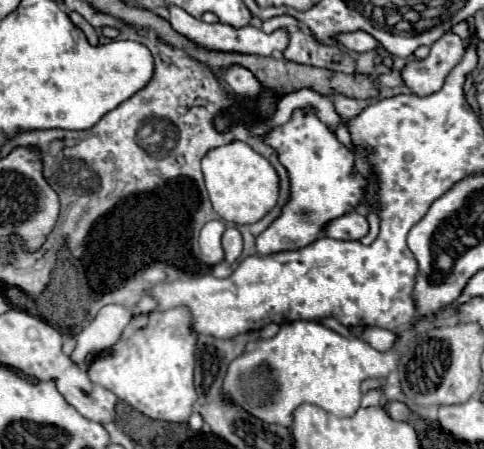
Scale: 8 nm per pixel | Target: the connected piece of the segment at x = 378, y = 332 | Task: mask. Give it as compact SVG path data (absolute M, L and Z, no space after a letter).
M367 328L367 330L361 334L361 338L363 338L365 342L369 342L373 348L381 350L381 352L389 350L389 348L393 346L393 342L395 342L395 334L389 332L389 330L383 330L383 328Z

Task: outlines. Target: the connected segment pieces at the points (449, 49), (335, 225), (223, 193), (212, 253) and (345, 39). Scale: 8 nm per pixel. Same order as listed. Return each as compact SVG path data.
M447 32L431 46L431 54L425 60L413 60L403 66L403 84L417 96L437 92L445 84L447 74L459 64L463 54L465 48L461 38Z
M347 212L347 214L331 220L323 230L325 236L337 238L337 240L359 240L367 232L369 232L369 224L357 212Z
M231 142L227 146L209 150L201 160L201 170L213 210L227 222L255 224L269 210L273 210L279 200L279 176L275 168L267 158L243 142Z
M211 220L203 226L201 236L199 236L199 246L201 246L201 260L209 266L217 264L223 260L225 252L221 246L221 234L225 230L225 224L219 220Z
M341 32L337 34L337 42L353 52L367 52L377 48L377 40L373 40L373 36L367 32Z

